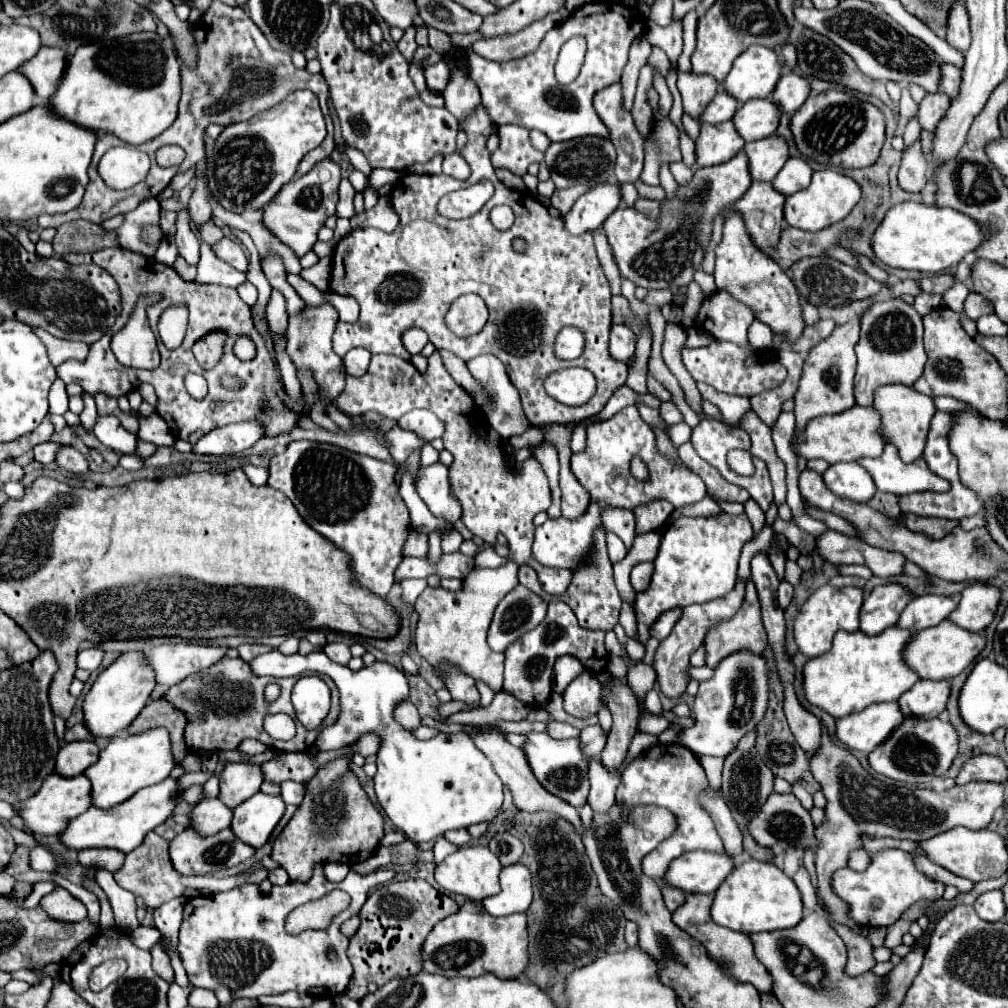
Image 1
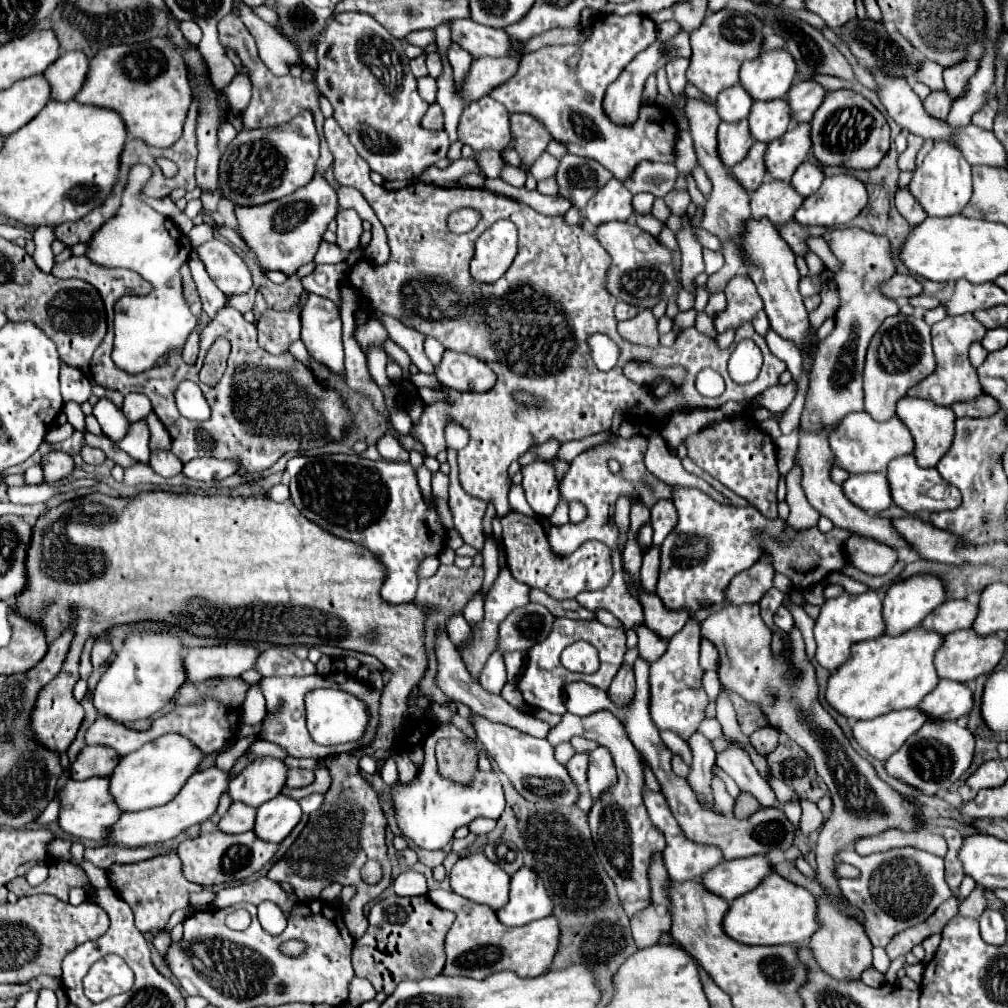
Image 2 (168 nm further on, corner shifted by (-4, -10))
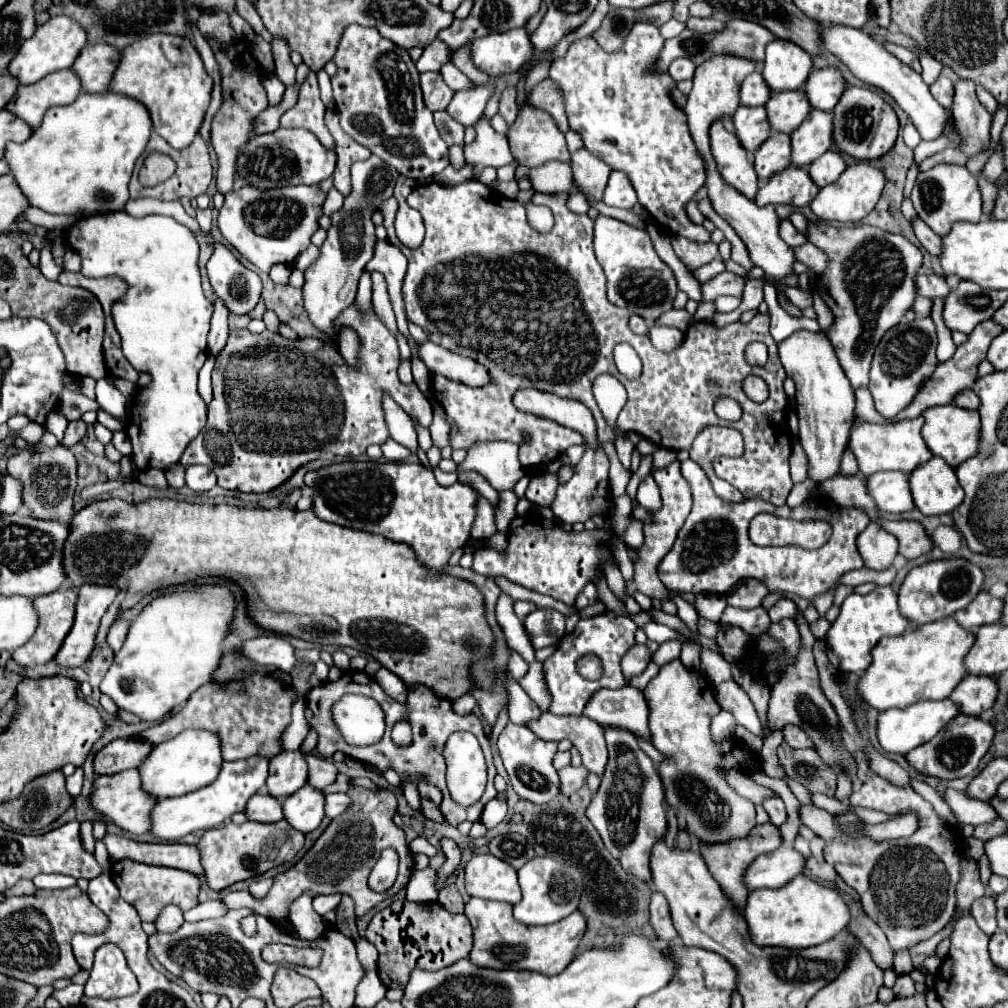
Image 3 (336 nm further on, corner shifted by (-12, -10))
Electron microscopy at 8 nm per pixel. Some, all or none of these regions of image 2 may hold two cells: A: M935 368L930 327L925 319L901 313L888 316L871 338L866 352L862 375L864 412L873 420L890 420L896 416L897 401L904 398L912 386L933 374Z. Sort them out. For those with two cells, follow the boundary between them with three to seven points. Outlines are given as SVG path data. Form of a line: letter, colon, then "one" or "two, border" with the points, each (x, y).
A: one

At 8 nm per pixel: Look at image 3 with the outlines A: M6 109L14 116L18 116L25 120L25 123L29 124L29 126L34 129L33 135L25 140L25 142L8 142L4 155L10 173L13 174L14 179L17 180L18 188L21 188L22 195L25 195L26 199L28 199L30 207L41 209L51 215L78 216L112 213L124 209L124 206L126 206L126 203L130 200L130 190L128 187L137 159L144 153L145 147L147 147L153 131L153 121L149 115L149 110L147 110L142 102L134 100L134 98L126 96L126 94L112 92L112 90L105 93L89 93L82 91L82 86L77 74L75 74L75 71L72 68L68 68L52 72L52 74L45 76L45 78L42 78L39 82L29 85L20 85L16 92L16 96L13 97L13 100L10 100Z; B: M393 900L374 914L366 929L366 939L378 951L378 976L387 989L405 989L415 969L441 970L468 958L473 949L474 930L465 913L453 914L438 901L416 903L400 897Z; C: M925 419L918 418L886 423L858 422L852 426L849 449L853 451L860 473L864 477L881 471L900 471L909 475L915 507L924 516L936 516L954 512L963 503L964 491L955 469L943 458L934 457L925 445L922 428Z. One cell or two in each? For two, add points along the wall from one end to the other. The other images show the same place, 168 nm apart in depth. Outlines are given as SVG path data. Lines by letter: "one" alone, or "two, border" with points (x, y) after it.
A: two, border (82, 93), (70, 103), (52, 106), (34, 129)
B: one
C: two, border (934, 457), (921, 463), (910, 475)

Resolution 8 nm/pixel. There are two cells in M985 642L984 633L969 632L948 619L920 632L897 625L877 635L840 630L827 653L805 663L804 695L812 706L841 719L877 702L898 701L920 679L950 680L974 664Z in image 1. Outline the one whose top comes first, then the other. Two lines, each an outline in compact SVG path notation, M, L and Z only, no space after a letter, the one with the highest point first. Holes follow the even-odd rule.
M946 619L937 626L916 632L904 648L903 656L905 663L919 674L920 679L950 680L974 664L984 651L985 642L984 633L969 632Z
M897 625L877 635L867 635L862 631L837 631L832 648L817 658L810 658L804 665L802 675L806 700L836 719L862 712L877 702L898 701L920 680L919 674L910 669L903 656L904 648L915 633Z

